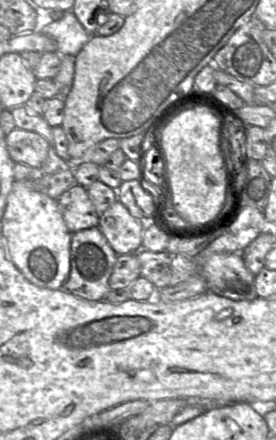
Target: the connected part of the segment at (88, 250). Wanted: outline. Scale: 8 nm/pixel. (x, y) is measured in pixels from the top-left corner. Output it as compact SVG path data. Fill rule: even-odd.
M91 227L72 233L70 244L70 273L63 288L75 296L86 300L104 300L105 295L110 290L109 278L112 274L117 256L99 227Z

